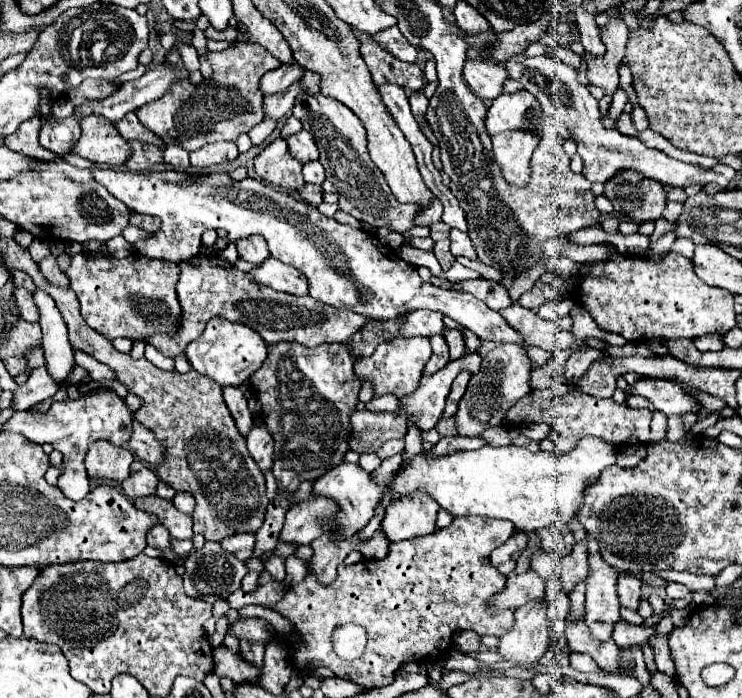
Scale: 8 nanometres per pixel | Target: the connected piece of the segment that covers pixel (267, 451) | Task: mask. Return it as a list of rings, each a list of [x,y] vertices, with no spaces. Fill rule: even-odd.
[[[254,425],[246,437],[246,443],[252,459],[258,463],[258,469],[262,473],[270,471],[274,463],[274,439],[270,439],[266,425]]]

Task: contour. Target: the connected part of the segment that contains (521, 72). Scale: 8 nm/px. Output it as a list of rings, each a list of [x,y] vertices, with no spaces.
[[[518,53],[518,55],[510,57],[508,61],[504,61],[504,69],[508,73],[508,79],[518,81],[526,91],[530,91],[538,99],[538,103],[542,105],[546,115],[562,121],[572,131],[574,141],[578,145],[578,155],[584,161],[582,175],[590,183],[596,183],[596,181],[606,183],[606,179],[610,179],[610,175],[614,175],[614,171],[620,171],[622,167],[634,167],[636,171],[642,171],[650,179],[668,183],[672,187],[684,189],[694,183],[704,183],[704,185],[718,183],[720,187],[726,187],[726,177],[722,177],[714,171],[708,171],[702,165],[690,165],[690,163],[676,161],[658,149],[646,147],[636,137],[628,137],[628,135],[618,133],[616,129],[604,127],[600,121],[600,113],[598,113],[598,99],[594,99],[592,93],[588,91],[588,87],[584,87],[578,81],[576,71],[570,65],[558,61],[550,55],[526,57],[524,53]]]

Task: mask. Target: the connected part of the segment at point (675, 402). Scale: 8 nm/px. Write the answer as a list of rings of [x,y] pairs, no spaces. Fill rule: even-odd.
[[[640,379],[634,385],[628,385],[630,395],[646,397],[654,409],[662,411],[664,415],[686,415],[686,413],[700,413],[702,405],[688,397],[676,383],[666,379]]]

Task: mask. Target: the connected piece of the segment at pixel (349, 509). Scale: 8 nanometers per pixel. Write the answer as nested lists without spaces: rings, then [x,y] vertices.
[[[340,463],[338,467],[330,469],[326,475],[322,475],[316,483],[314,483],[314,493],[316,495],[326,495],[330,499],[336,499],[338,505],[340,505],[340,513],[336,519],[332,519],[332,525],[334,525],[334,533],[346,537],[346,535],[354,535],[358,533],[360,529],[364,529],[370,521],[370,517],[374,515],[374,509],[382,497],[382,491],[384,487],[382,485],[376,485],[370,481],[370,475],[360,469],[358,465],[352,465],[352,463]]]

